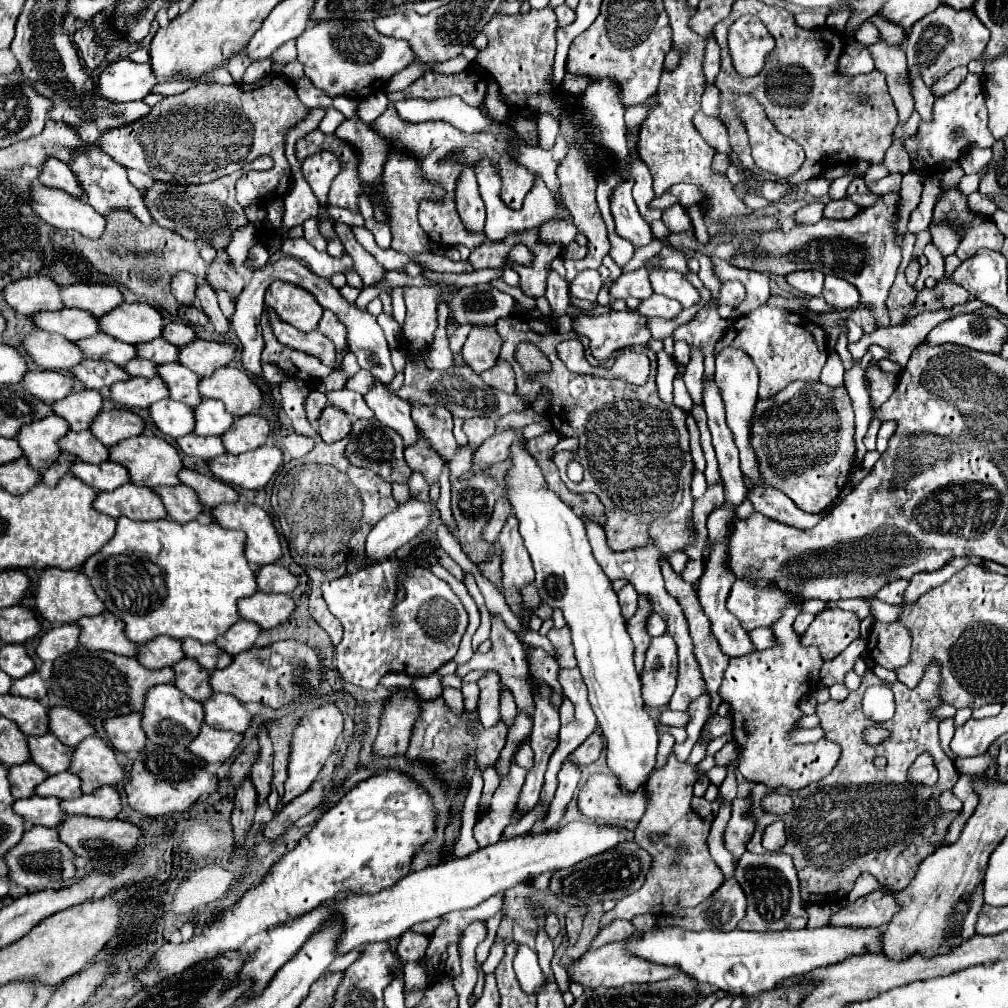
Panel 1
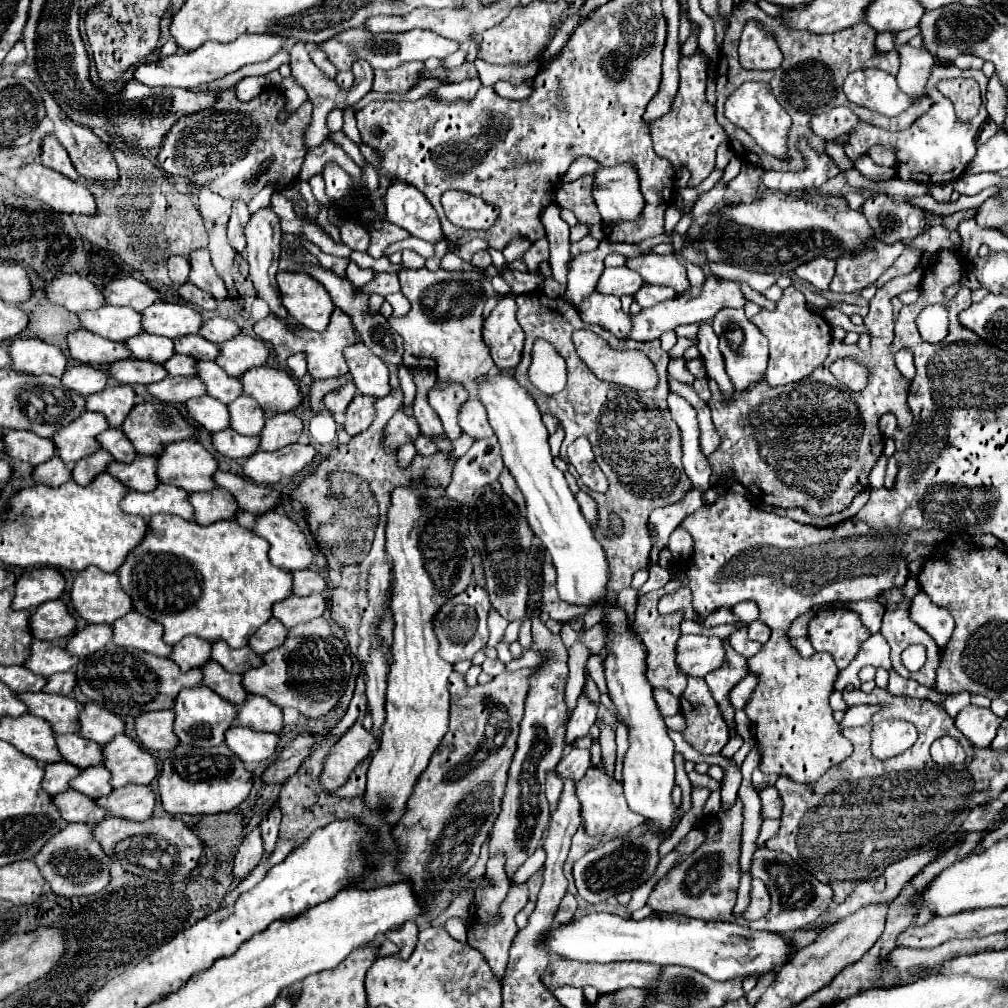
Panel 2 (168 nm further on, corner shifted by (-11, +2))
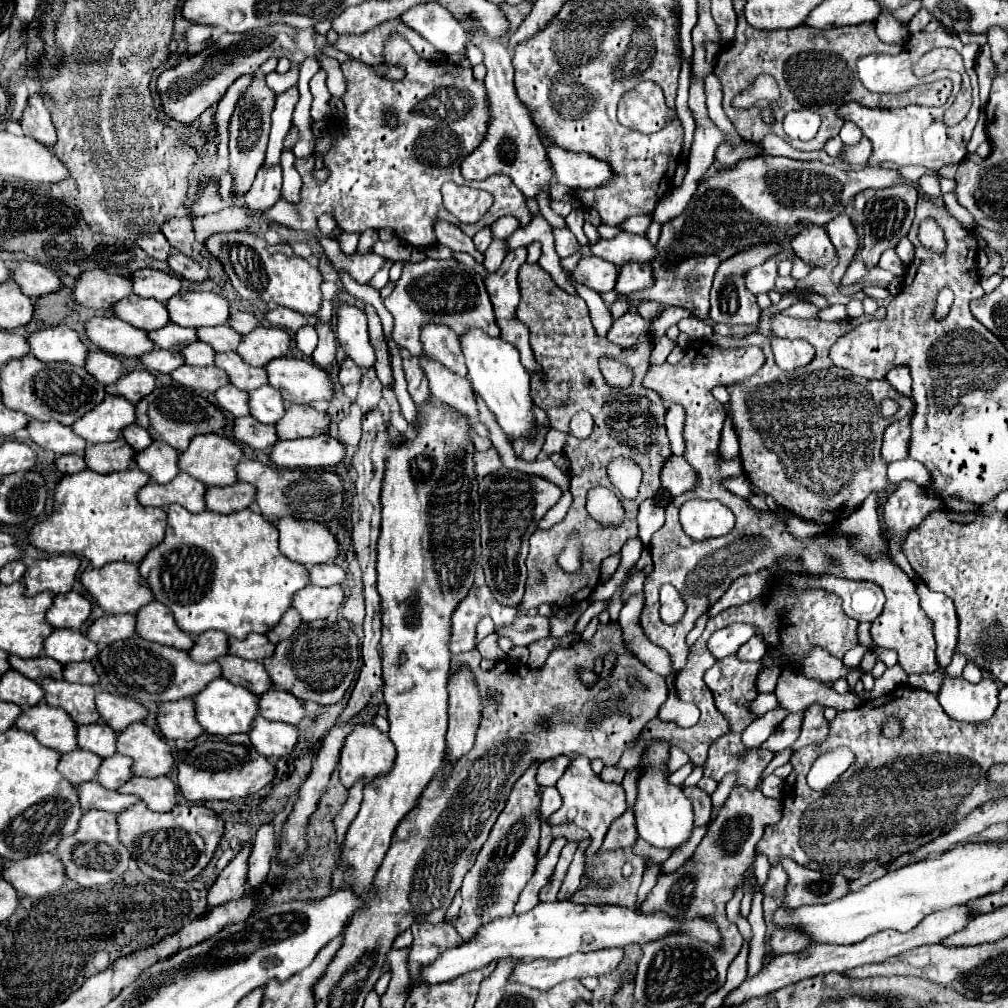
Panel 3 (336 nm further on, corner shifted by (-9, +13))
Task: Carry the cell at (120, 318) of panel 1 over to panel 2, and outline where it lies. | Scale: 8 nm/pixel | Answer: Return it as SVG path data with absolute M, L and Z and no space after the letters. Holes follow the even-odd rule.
M157 302L143 312L143 326L147 326L145 332L167 336L173 340L187 334L197 334L203 322L203 314L189 304Z

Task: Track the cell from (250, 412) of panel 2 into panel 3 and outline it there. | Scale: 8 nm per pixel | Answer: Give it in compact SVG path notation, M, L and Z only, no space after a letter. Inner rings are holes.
M263 385L249 391L249 409L251 409L251 417L265 425L277 423L285 413L281 393L275 391L271 385Z

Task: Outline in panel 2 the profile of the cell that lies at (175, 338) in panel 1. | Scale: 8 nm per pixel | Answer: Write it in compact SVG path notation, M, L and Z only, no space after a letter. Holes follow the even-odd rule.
M211 318L203 324L203 330L199 330L199 336L215 342L215 344L223 344L235 336L239 336L241 328L231 320L231 318Z

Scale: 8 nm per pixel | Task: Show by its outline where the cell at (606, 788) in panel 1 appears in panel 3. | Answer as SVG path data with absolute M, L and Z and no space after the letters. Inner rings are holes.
M583 755L573 759L573 763L567 767L565 775L557 781L555 787L563 797L563 805L549 817L549 825L557 827L565 823L575 823L577 827L587 829L591 835L591 845L587 849L587 855L593 855L601 847L609 825L627 811L625 789L619 783L607 783L599 775L595 775L589 759L585 759Z

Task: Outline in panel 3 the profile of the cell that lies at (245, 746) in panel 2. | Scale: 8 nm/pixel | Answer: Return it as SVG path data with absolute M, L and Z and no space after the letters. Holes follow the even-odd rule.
M257 717L253 721L251 731L247 733L257 753L265 757L283 757L293 751L293 745L297 743L297 727L285 725L285 723L273 723L263 717Z

